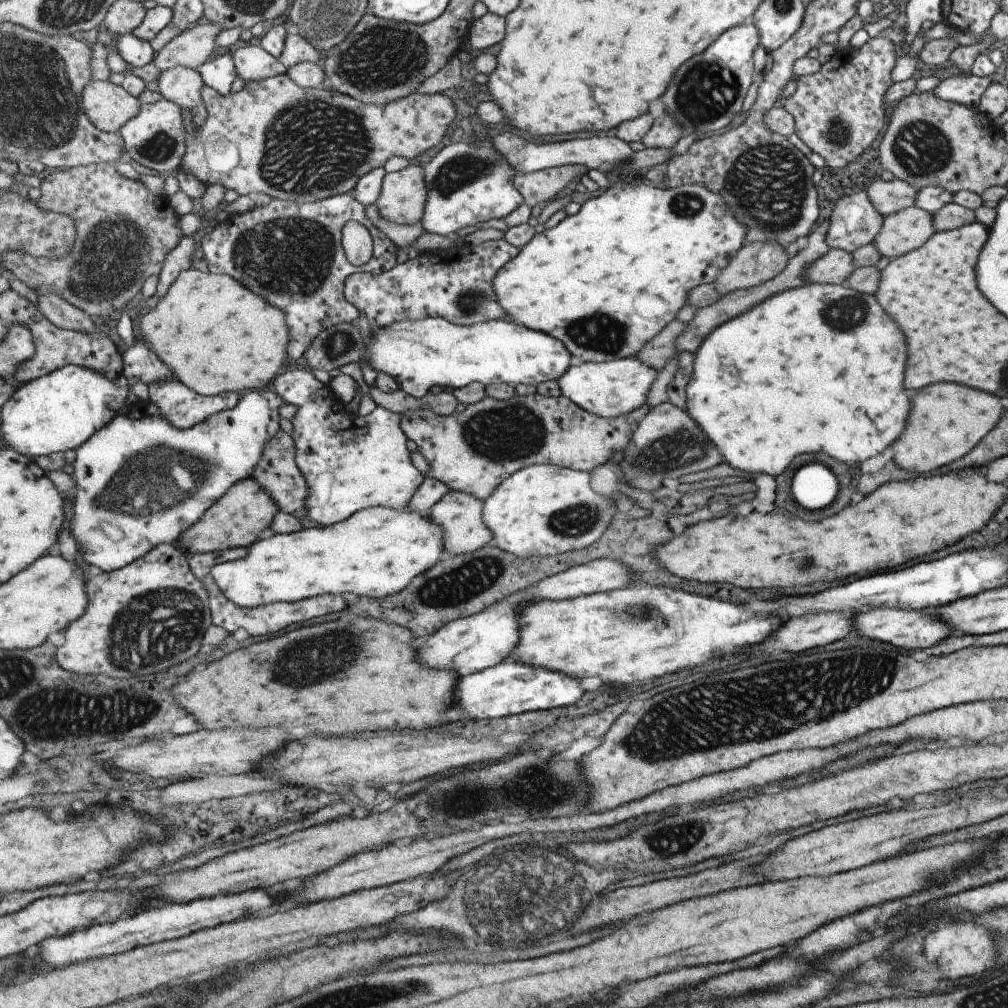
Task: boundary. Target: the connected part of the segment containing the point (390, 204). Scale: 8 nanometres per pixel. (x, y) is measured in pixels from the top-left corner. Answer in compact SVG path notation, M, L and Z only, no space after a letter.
M409 165L400 171L387 173L382 195L375 205L387 220L413 226L424 219L428 198L425 169Z

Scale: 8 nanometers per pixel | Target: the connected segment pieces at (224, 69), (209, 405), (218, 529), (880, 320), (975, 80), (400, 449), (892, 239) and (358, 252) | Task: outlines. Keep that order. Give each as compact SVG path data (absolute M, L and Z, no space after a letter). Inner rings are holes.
M234 53L221 54L218 58L205 62L198 69L203 76L206 86L212 87L220 94L227 95L233 92L233 82L237 80L237 64L235 64Z
M177 376L173 380L165 379L164 381L150 382L148 387L148 402L155 403L160 408L160 412L164 414L164 417L173 426L180 429L190 429L192 426L205 422L209 417L213 417L214 414L234 409L242 398L237 392L209 396L199 394Z
M245 479L232 486L204 515L203 518L189 530L186 530L175 544L183 547L189 555L210 553L237 547L251 547L261 540L261 532L273 524L277 513L281 511L276 500L260 485L257 479Z
M845 284L803 285L771 295L748 311L744 311L741 316L736 316L715 327L702 340L697 347L693 362L693 378L687 384L687 412L709 436L709 440L719 448L723 463L749 474L763 472L763 474L777 476L789 466L791 456L801 452L809 452L809 454L827 452L829 456L841 462L861 462L865 458L881 454L887 446L900 437L911 410L909 398L905 396L905 390L903 390L903 368L905 368L905 356L907 356L905 344L903 344L903 332L895 326L896 322L891 317L887 318L888 314L883 312L883 308L875 300L872 294L856 291ZM809 318L813 320L815 330L825 346L809 346Z
M971 72L961 73L956 76L947 76L931 91L943 100L955 101L968 107L977 108L980 96L990 82L990 76L981 78Z
M291 370L280 374L271 385L287 402L299 408L291 419L293 438L296 440L296 459L303 471L310 494L307 499L307 516L323 527L331 526L360 510L373 507L389 507L407 510L414 494L426 479L424 472L412 462L411 450L407 446L408 436L402 427L402 415L387 408L376 407L373 412L360 417L347 411L344 403L331 388L309 370Z
M911 206L884 216L871 244L881 257L897 258L919 248L935 232L932 213Z
M360 221L347 222L342 232L342 243L347 258L357 266L361 266L373 258L373 235Z

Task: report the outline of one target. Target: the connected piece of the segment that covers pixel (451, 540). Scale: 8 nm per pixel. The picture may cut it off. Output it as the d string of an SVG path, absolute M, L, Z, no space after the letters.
M463 491L447 493L429 512L431 517L446 532L446 550L448 556L453 554L474 553L495 542L494 532L484 521L485 501L474 494Z

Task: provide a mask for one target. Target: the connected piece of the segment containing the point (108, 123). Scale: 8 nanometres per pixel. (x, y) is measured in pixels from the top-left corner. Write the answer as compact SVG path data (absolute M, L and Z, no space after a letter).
M95 80L83 94L85 114L101 130L119 133L141 110L139 97L129 94L123 85Z

